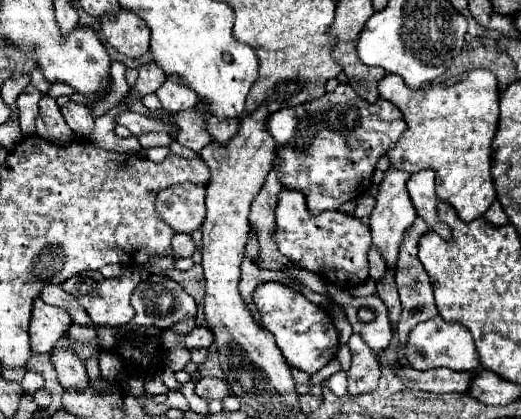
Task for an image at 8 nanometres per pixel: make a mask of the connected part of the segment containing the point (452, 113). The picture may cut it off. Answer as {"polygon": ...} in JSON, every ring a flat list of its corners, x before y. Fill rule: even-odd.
{"polygon":[[472,70,464,80,452,86,408,90,400,76,386,74,378,82,378,96,400,108,406,120,406,130,400,136,398,146,386,154,390,164,412,174,434,170,438,200,454,206,464,222,480,218,496,200,490,176,490,144,500,114,496,76,488,70]]}

